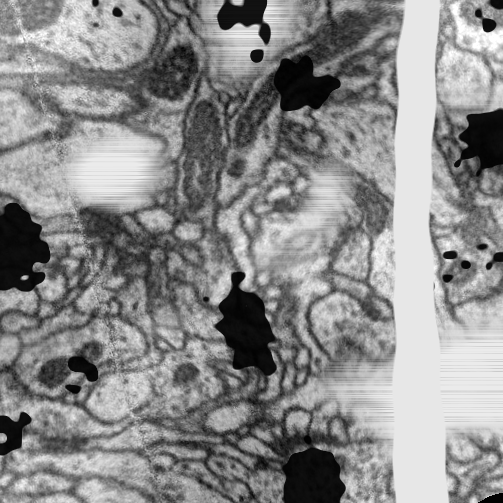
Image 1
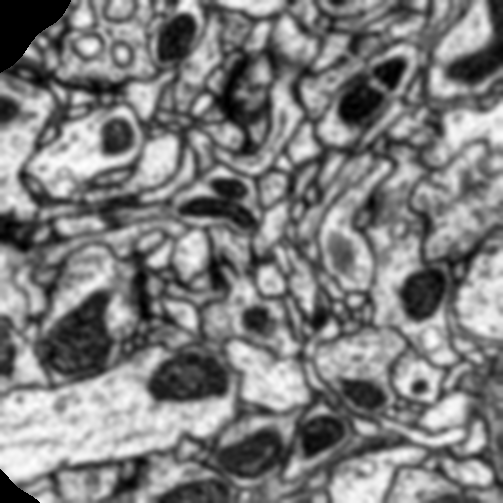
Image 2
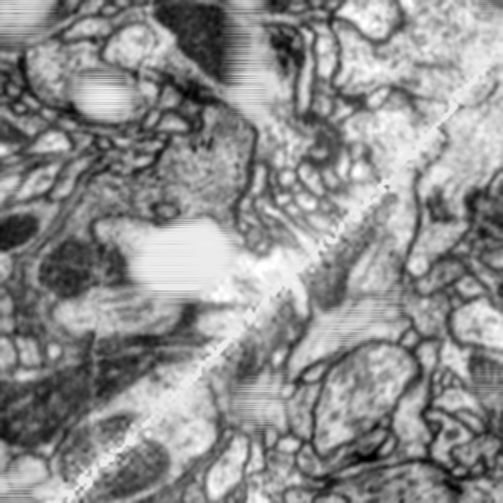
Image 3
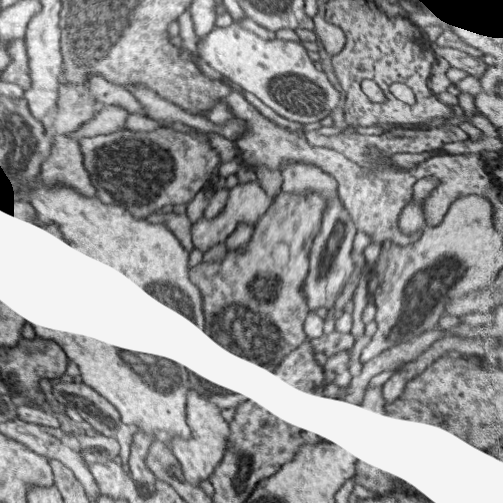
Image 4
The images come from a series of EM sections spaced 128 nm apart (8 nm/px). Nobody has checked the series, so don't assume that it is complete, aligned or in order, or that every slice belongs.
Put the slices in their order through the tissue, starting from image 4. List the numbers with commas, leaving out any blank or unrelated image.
4, 2, 1, 3

